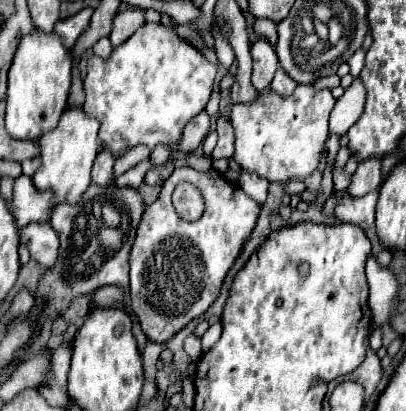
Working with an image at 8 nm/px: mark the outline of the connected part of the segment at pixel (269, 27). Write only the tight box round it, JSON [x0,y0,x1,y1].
[254,18,278,44]

